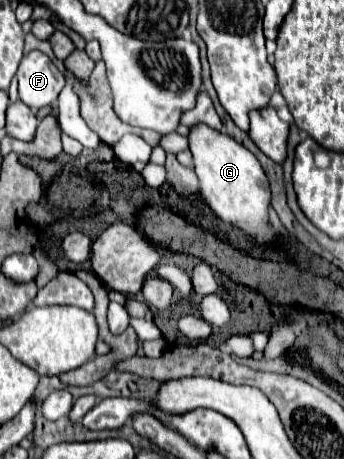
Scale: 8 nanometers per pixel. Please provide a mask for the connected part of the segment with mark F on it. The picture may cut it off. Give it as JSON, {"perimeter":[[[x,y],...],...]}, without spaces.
{"perimeter":[[[30,51],[18,67],[20,99],[34,111],[52,105],[64,89],[62,73],[42,51]]]}

